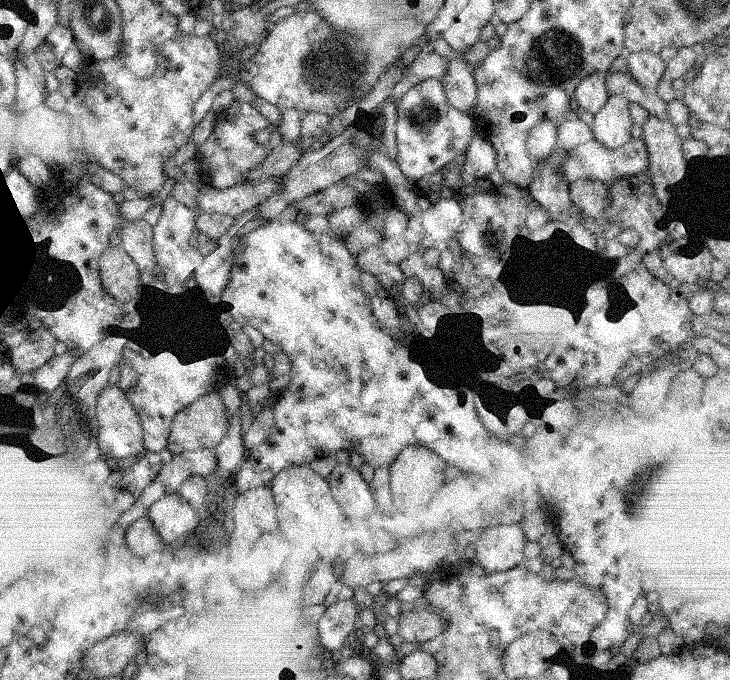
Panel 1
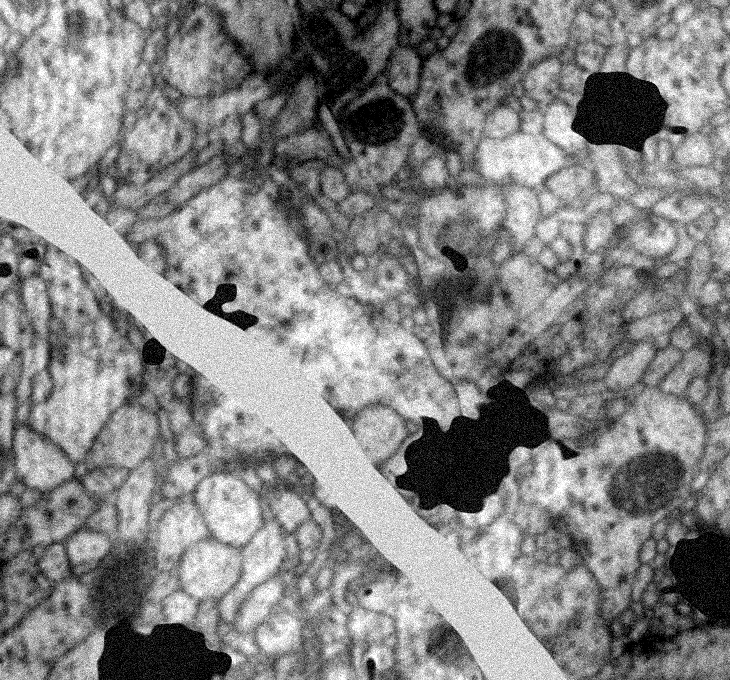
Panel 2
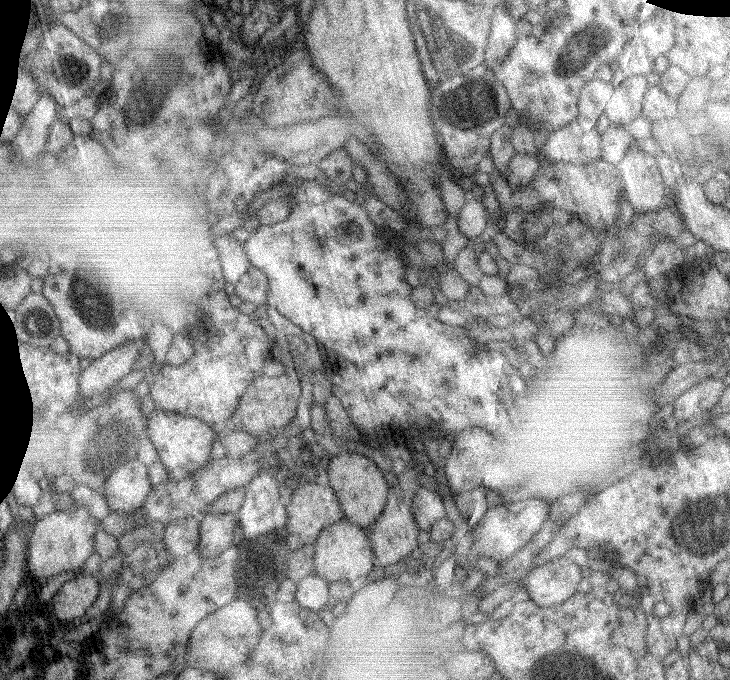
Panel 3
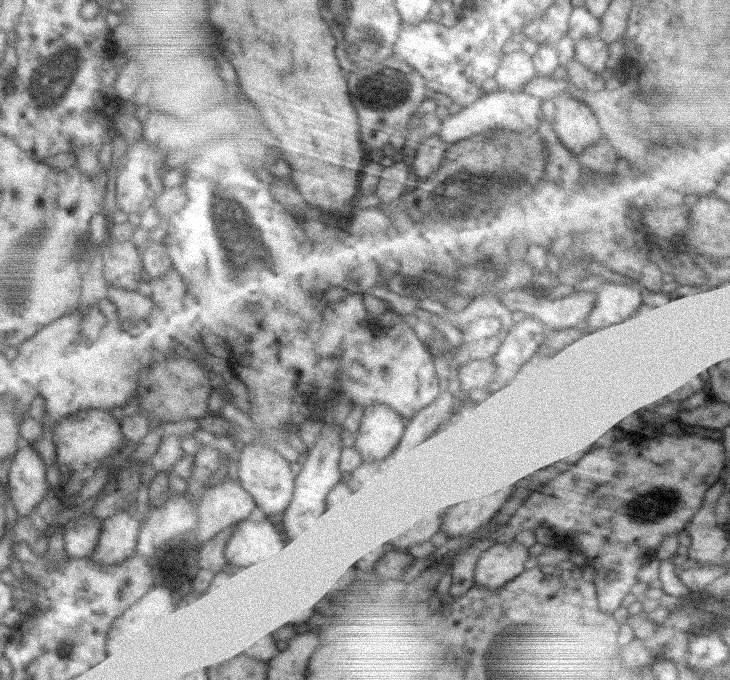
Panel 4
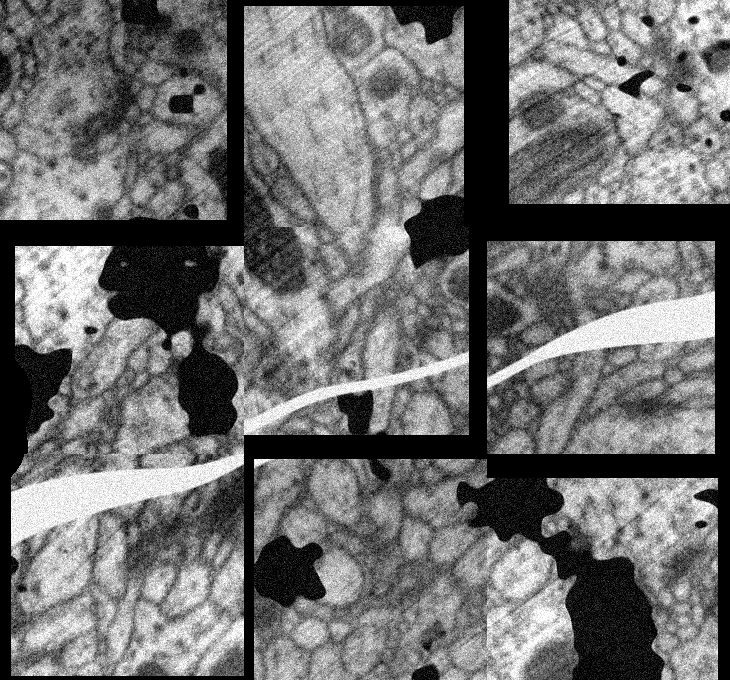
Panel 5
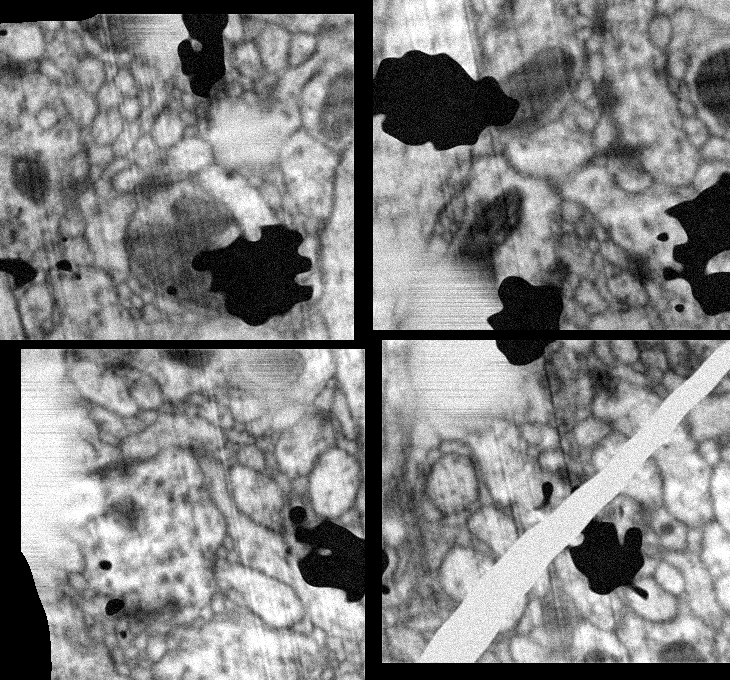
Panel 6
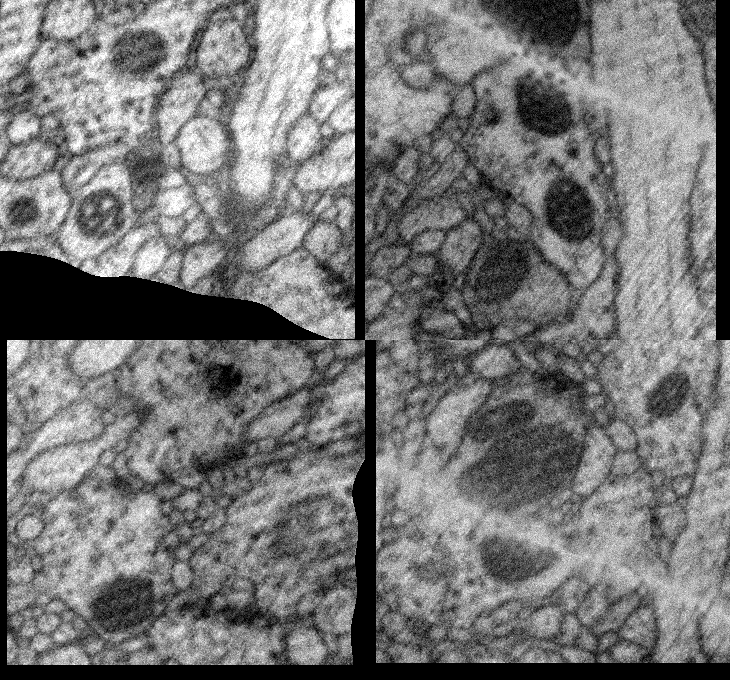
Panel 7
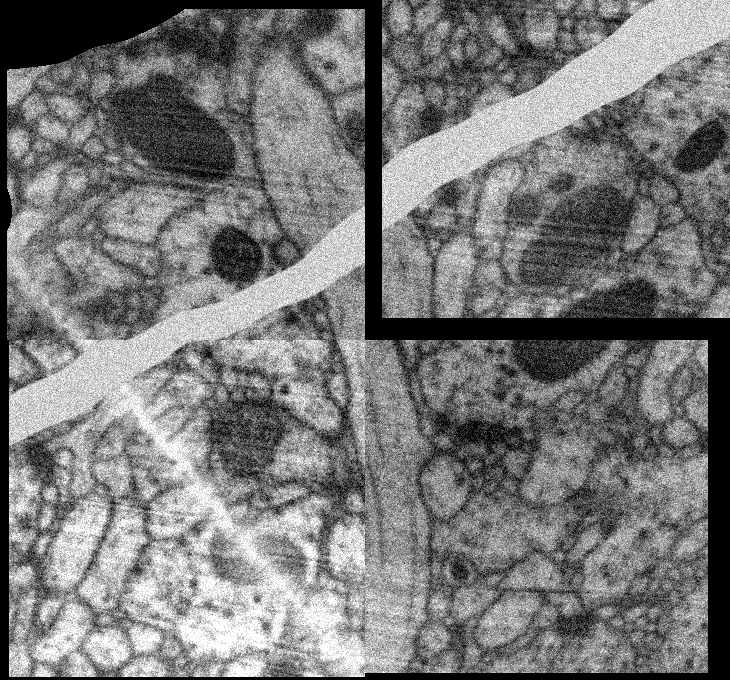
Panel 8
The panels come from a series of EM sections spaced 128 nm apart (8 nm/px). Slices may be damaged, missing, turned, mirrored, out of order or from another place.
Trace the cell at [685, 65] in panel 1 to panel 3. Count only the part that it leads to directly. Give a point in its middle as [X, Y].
[691, 97]

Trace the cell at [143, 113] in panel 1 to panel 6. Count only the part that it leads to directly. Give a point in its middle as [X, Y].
[637, 96]

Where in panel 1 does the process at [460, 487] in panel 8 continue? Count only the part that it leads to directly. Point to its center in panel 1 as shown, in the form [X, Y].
[413, 472]

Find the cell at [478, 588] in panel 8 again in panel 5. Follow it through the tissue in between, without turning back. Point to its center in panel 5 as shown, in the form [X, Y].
[445, 545]

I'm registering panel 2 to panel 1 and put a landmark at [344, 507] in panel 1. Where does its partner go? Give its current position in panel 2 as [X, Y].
[270, 510]

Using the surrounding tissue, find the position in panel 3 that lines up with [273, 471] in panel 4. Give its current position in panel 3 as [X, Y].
[364, 474]

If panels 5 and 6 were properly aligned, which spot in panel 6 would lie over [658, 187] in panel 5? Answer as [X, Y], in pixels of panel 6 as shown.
[98, 310]

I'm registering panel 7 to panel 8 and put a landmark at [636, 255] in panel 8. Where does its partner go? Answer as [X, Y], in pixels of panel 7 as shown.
[586, 498]

